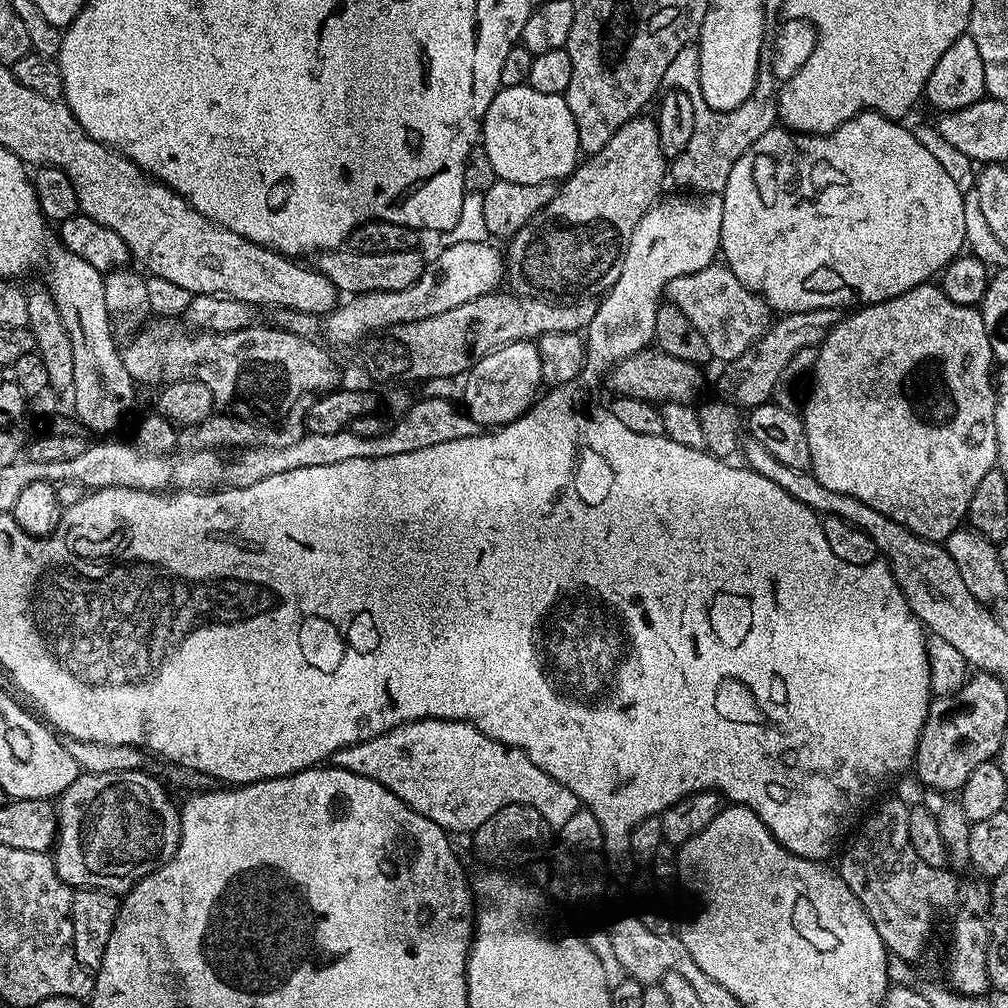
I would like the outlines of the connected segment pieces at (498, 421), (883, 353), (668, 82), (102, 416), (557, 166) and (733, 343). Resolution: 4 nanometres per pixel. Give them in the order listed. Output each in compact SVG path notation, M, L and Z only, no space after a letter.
M519 340L486 354L486 358L482 358L466 373L464 382L463 407L467 416L480 424L481 429L499 430L505 424L513 424L515 420L519 420L536 403L542 388L542 358L538 358L538 350L533 341Z
M932 282L914 286L901 296L895 296L886 302L857 307L851 314L845 315L818 345L816 365L812 367L810 379L812 385L809 386L808 397L804 400L802 419L806 443L810 446L812 475L818 478L818 482L822 482L822 486L826 486L826 490L850 494L850 498L878 510L878 514L886 514L886 518L906 526L906 530L923 540L947 541L950 533L965 523L971 499L974 498L982 478L998 464L994 361L990 338L986 334L986 322L982 322L979 307L952 302L942 288Z
M685 46L674 56L674 61L666 68L662 86L668 90L685 92L695 106L695 126L693 137L682 154L673 160L670 174L679 187L693 190L703 195L723 193L734 163L769 129L775 127L779 117L778 90L762 90L756 86L753 97L745 100L735 109L718 111L704 100L699 81L699 49Z
M53 242L48 248L48 284L47 291L51 292L58 306L58 314L62 314L62 322L66 322L66 330L70 334L70 346L74 346L74 382L70 389L72 400L76 403L74 416L92 432L112 432L120 424L120 419L128 412L132 404L132 375L126 370L121 349L116 348L116 340L112 320L106 310L106 290L104 289L105 273L99 272L90 262L82 262L78 254L66 250L63 244Z
M527 84L501 88L497 92L490 102L490 110L486 110L484 115L482 146L490 158L490 166L494 166L497 180L523 184L537 184L547 180L563 182L571 176L582 156L578 126L574 122L574 114L570 114L567 99L558 94L538 94L538 90L528 87Z
M713 262L696 273L674 278L667 286L666 296L675 308L690 318L690 322L694 322L694 326L698 326L716 362L727 362L746 354L746 350L757 344L774 320L764 297L742 286L732 271L720 262Z

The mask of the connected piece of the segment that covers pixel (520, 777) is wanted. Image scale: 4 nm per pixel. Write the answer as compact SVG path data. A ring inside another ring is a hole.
M435 718L409 722L385 732L383 736L373 736L370 740L340 749L335 753L334 760L341 768L349 768L360 776L377 780L399 800L409 804L415 812L422 813L445 830L475 830L492 819L501 808L510 804L527 804L529 808L538 809L540 815L552 826L563 826L578 810L576 795L552 779L525 752L491 740L468 722Z

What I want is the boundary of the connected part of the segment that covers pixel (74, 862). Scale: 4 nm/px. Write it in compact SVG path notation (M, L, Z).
M81 771L76 781L60 793L58 797L58 839L54 845L54 859L56 861L56 873L73 889L81 888L102 888L105 892L113 894L127 893L132 885L137 884L142 878L146 878L156 869L162 867L168 857L176 853L176 847L180 845L180 813L177 801L168 797L168 792L152 776L144 772L88 772Z

